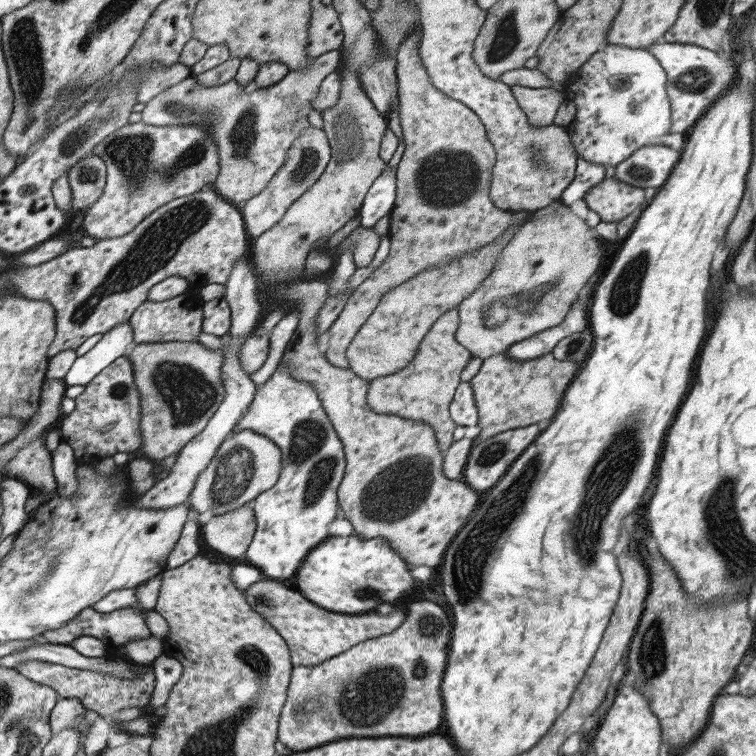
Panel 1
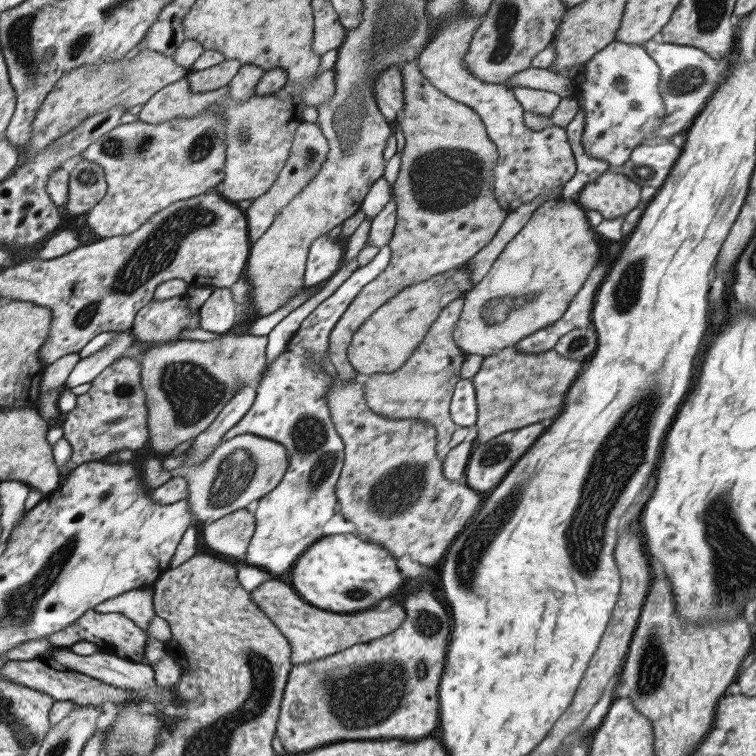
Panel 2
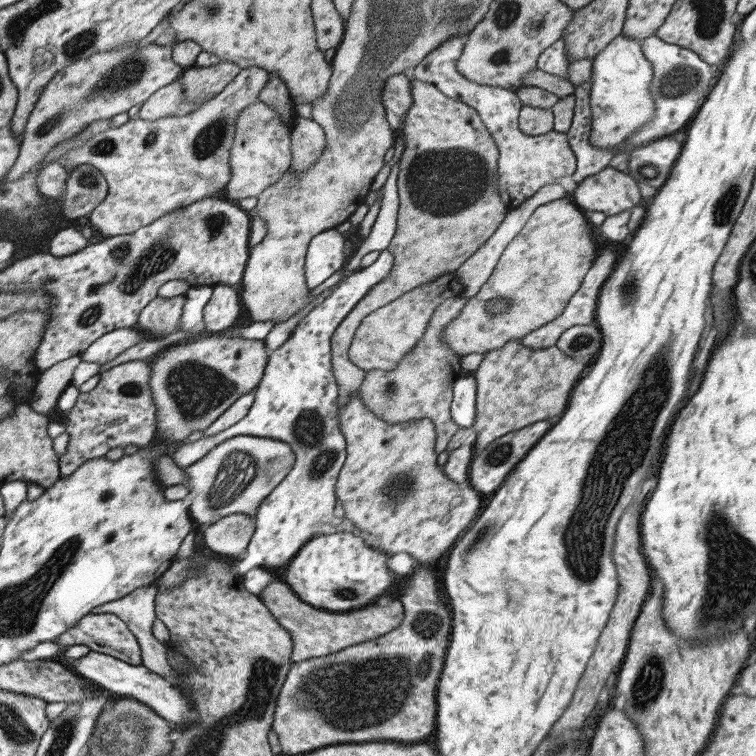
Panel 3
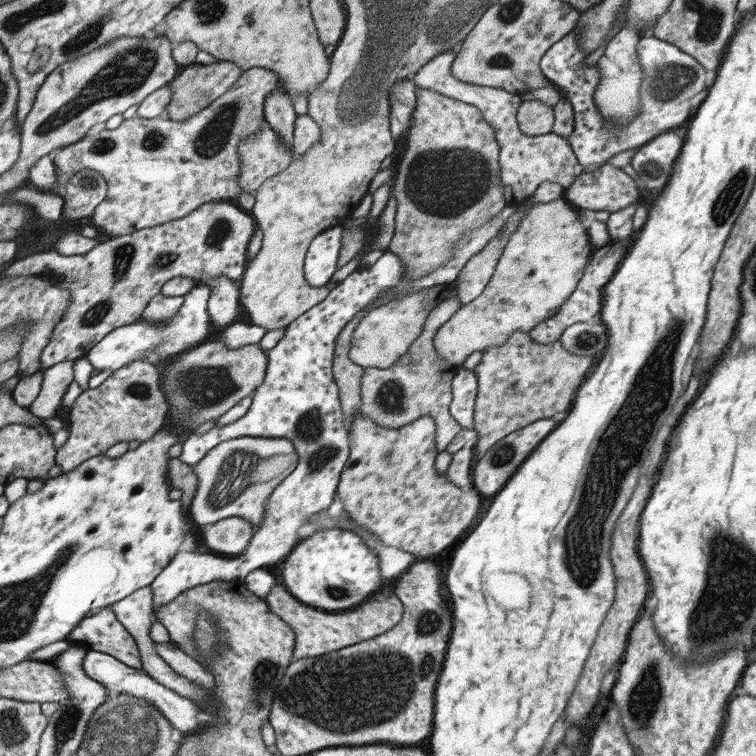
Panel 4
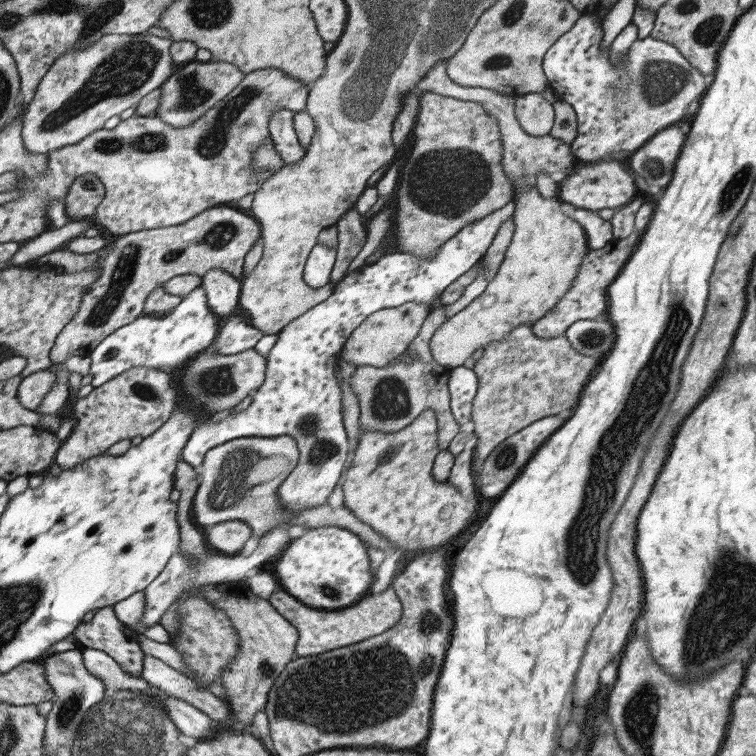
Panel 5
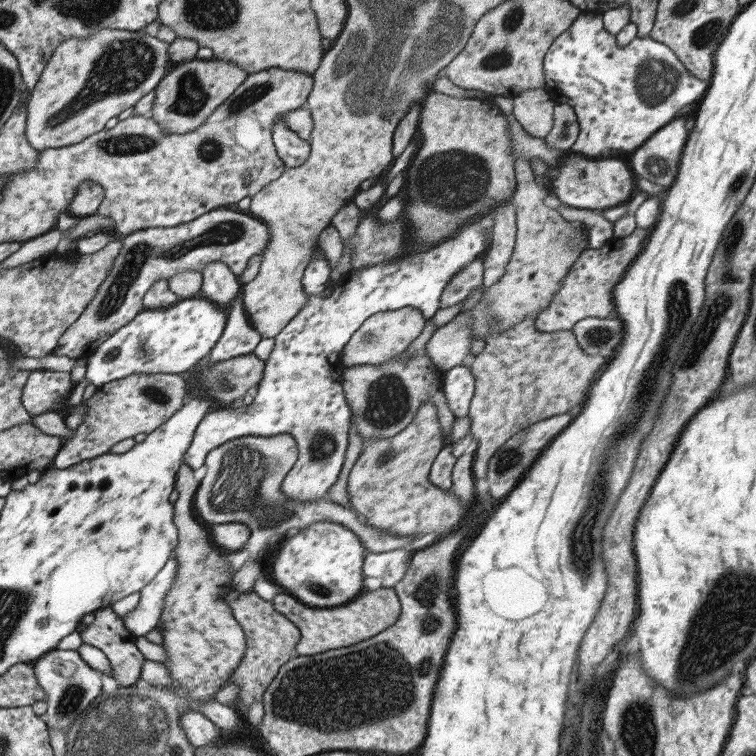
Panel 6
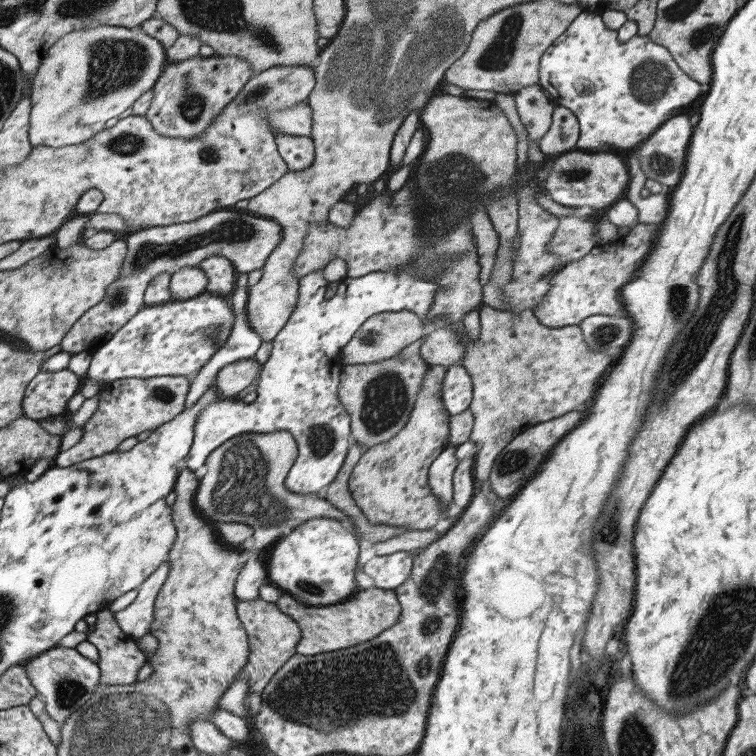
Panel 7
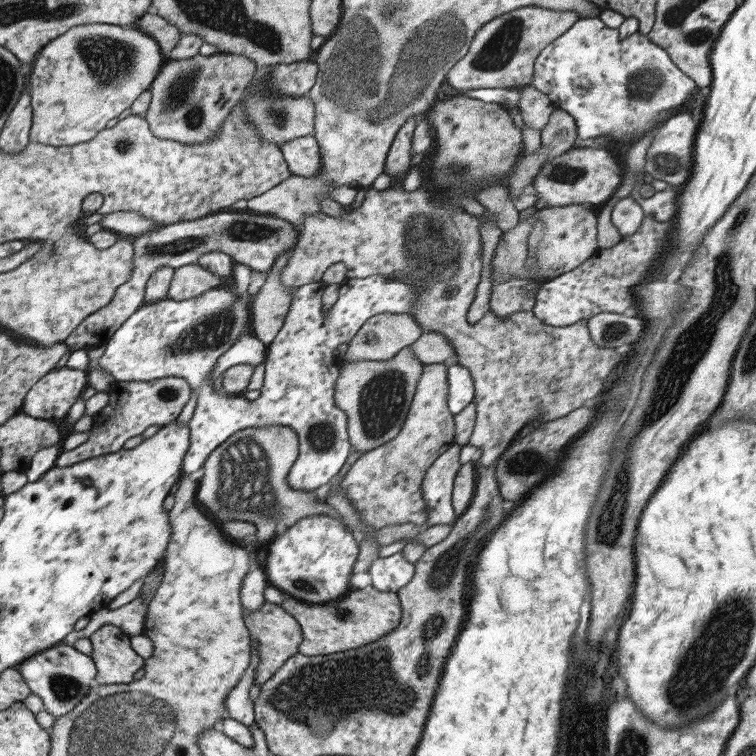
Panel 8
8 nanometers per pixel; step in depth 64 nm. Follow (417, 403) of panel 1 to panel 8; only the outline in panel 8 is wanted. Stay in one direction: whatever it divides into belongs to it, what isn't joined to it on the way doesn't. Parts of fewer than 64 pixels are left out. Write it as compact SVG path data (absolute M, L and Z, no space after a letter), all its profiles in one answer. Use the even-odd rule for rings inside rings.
M403 348L395 358L383 362L341 362L333 398L347 416L347 434L353 452L365 454L377 446L387 444L401 432L423 368L425 366L413 358L411 348Z

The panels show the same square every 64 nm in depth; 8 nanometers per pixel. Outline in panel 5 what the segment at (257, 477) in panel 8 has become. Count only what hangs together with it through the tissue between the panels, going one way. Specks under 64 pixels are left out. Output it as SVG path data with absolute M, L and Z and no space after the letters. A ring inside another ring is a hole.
M291 436L277 438L239 438L217 448L211 448L201 462L201 482L191 502L191 512L201 526L215 526L227 520L241 520L251 528L251 536L261 538L265 532L279 524L295 524L303 528L321 528L321 526L337 526L341 530L357 534L365 546L383 550L389 542L377 534L371 526L357 520L357 516L345 506L331 510L327 504L317 508L307 508L301 518L293 518L291 510L277 500L279 484L293 472L299 462L297 442ZM293 518L293 520L285 520Z

